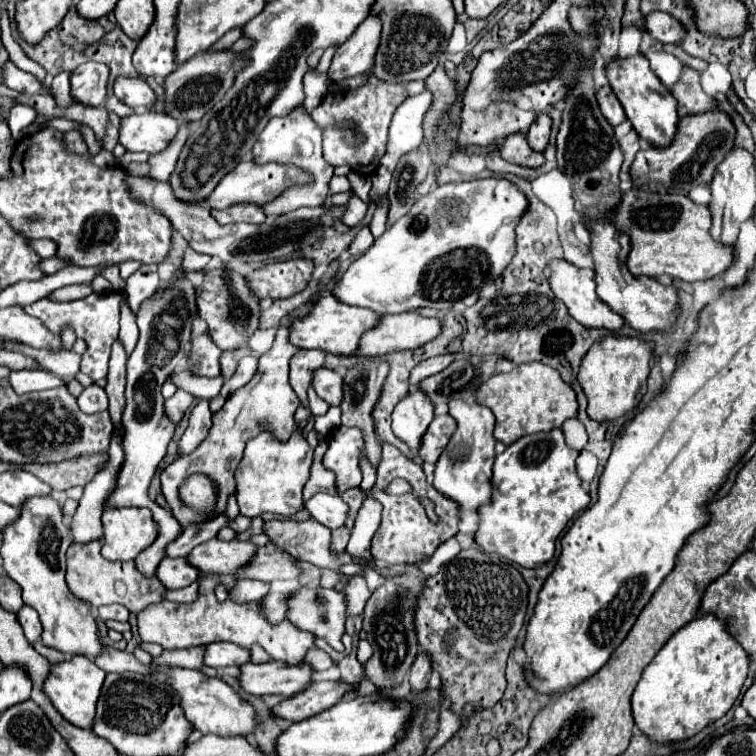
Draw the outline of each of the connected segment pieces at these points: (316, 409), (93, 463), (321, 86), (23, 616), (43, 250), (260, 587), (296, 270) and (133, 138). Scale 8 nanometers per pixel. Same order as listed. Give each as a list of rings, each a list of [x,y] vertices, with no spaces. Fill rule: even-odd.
[[[309,386],[309,390],[307,390],[307,394],[309,394],[309,408],[311,408],[311,412],[313,412],[315,416],[321,416],[321,414],[325,414],[325,412],[329,410],[329,404],[327,404],[325,400],[321,400],[311,386]]]
[[[105,454],[81,456],[61,464],[37,464],[35,476],[49,484],[53,490],[67,490],[71,486],[89,484],[89,480],[93,480],[93,472],[101,468],[101,460],[105,460]]]
[[[309,70],[305,74],[305,102],[303,108],[310,114],[312,110],[321,102],[321,98],[327,94],[327,74],[315,74]]]
[[[23,606],[21,612],[17,614],[17,620],[25,632],[25,638],[33,644],[35,640],[41,638],[41,622],[37,618],[37,612],[33,612],[33,608],[29,606]]]
[[[29,240],[29,248],[37,250],[41,258],[51,258],[57,252],[57,244],[53,240]]]
[[[237,578],[229,596],[237,602],[255,602],[261,600],[269,592],[269,582],[259,582],[251,578]]]
[[[295,258],[285,262],[265,264],[261,270],[247,274],[247,284],[257,298],[291,298],[305,290],[313,274],[309,258]]]
[[[151,110],[135,112],[121,120],[119,142],[131,152],[163,152],[177,136],[179,122],[169,114]]]

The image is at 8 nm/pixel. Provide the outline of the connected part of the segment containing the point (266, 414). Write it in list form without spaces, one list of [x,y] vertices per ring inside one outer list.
[[[321,290],[305,306],[299,306],[297,310],[293,310],[283,320],[283,324],[277,330],[273,348],[259,358],[259,370],[257,370],[255,378],[247,386],[243,386],[237,392],[233,392],[229,396],[229,400],[225,402],[225,406],[221,408],[221,412],[213,414],[213,428],[211,428],[209,436],[191,454],[185,454],[183,458],[177,458],[173,464],[169,464],[161,472],[163,496],[167,498],[167,504],[171,506],[171,512],[175,514],[175,518],[179,520],[179,524],[183,528],[187,524],[193,524],[193,522],[203,522],[201,512],[193,512],[193,508],[181,504],[181,500],[179,500],[179,486],[185,482],[185,478],[189,474],[199,474],[201,472],[201,474],[205,474],[205,476],[209,476],[211,480],[217,482],[217,488],[219,488],[219,494],[221,494],[221,502],[215,508],[217,508],[217,512],[225,512],[227,496],[235,494],[235,490],[233,490],[235,488],[233,474],[235,474],[235,468],[237,468],[237,464],[239,464],[239,460],[243,456],[243,448],[245,448],[247,440],[257,436],[263,430],[273,432],[279,440],[287,440],[291,436],[291,432],[295,430],[293,414],[299,408],[299,398],[297,398],[297,394],[293,392],[293,388],[289,384],[289,360],[299,348],[289,344],[289,324],[293,324],[293,316],[305,316],[305,312],[309,312],[309,308],[313,308],[313,304],[317,302],[319,294],[321,294]]]

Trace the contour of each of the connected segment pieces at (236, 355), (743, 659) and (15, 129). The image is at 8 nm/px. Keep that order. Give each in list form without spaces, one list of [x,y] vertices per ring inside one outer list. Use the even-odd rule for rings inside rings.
[[[241,348],[241,350],[233,350],[233,352],[223,352],[223,356],[221,356],[221,374],[225,378],[231,378],[235,368],[237,368],[237,362],[243,356],[249,356],[249,354],[253,354],[249,348]]]
[[[713,614],[697,616],[677,630],[643,670],[631,698],[635,726],[653,742],[691,738],[735,704],[747,670],[749,654],[737,640],[731,640],[727,622]]]
[[[13,106],[11,116],[7,120],[7,126],[11,134],[15,134],[13,140],[21,140],[25,136],[25,130],[35,122],[37,112],[31,106]]]

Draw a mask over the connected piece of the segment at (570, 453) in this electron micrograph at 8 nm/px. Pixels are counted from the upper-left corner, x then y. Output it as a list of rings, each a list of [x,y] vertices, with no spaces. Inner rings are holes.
[[[561,428],[523,436],[507,446],[503,454],[497,454],[493,464],[493,502],[479,510],[481,524],[475,536],[477,544],[487,554],[499,554],[503,558],[509,558],[511,562],[521,564],[523,568],[535,568],[551,560],[557,536],[565,530],[569,520],[575,518],[575,514],[587,508],[591,502],[589,494],[581,488],[581,480],[575,470],[575,458],[577,450],[565,444]]]

